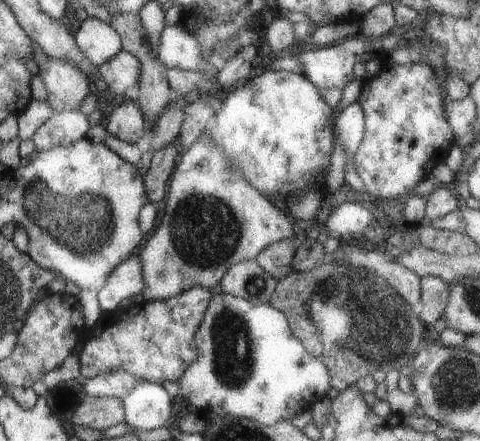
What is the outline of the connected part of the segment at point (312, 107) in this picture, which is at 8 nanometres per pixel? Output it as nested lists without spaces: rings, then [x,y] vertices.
[[[266,71],[257,73],[239,84],[222,100],[221,108],[213,115],[203,134],[217,147],[232,164],[232,167],[250,184],[263,194],[277,194],[285,202],[287,194],[316,188],[324,182],[329,169],[329,156],[333,150],[334,132],[329,116],[330,108],[317,92],[317,84],[305,76],[291,71]]]

